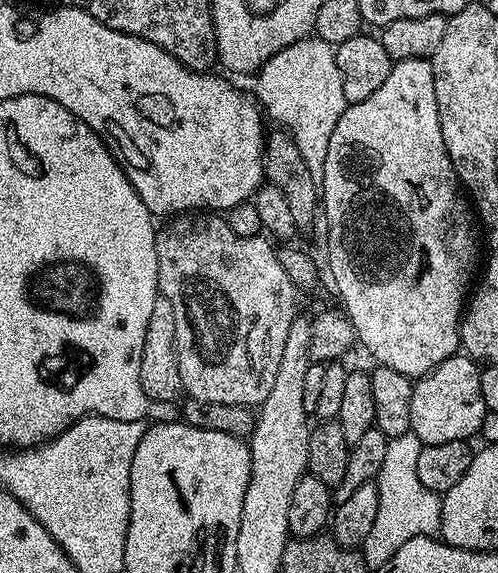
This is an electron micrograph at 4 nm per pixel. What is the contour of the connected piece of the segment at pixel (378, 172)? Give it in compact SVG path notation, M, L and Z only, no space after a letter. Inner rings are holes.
M430 59L398 60L392 66L389 77L385 77L381 89L376 89L370 97L365 97L365 101L357 101L344 109L329 138L328 149L321 180L321 215L322 218L323 215L327 218L327 263L331 266L335 287L343 298L342 310L355 327L361 347L363 343L364 349L376 359L376 364L397 369L397 373L414 381L420 375L428 375L437 365L441 365L441 361L460 350L459 324L469 288L472 286L471 274L475 271L475 231L471 228L473 211L469 206L468 196L461 190L459 176L456 175L455 167L445 149L445 137L441 137L441 121L437 113L437 93L433 85Z

